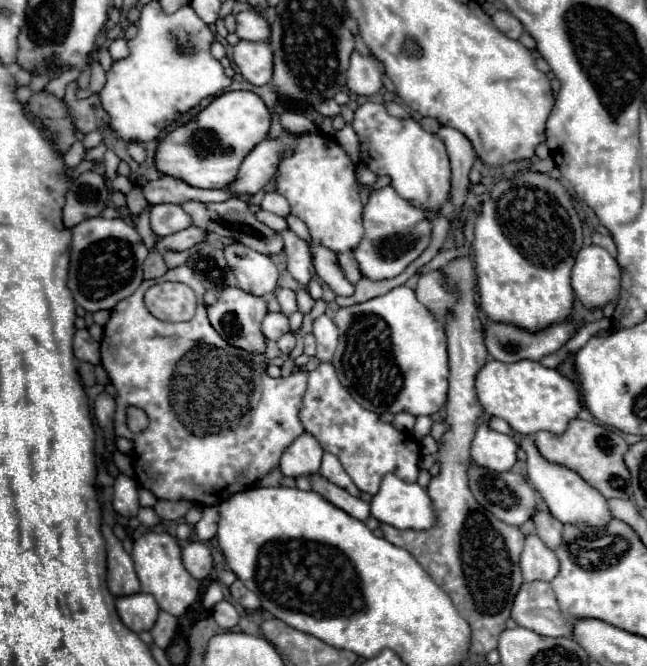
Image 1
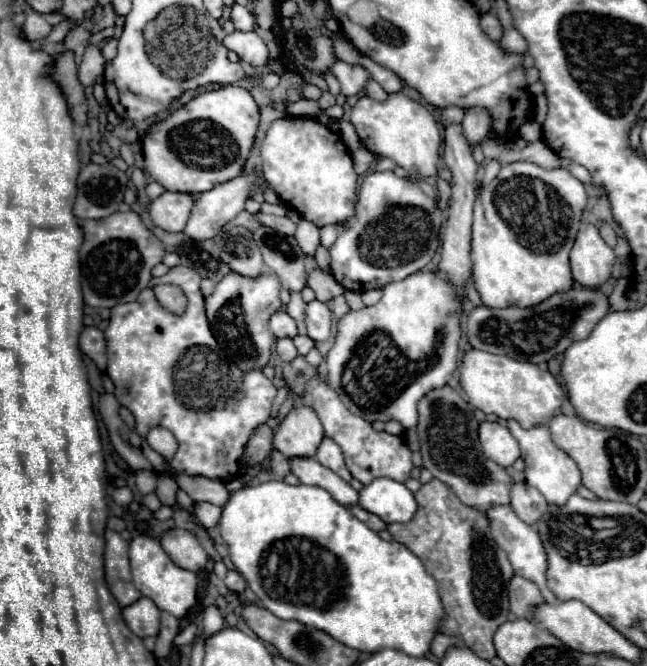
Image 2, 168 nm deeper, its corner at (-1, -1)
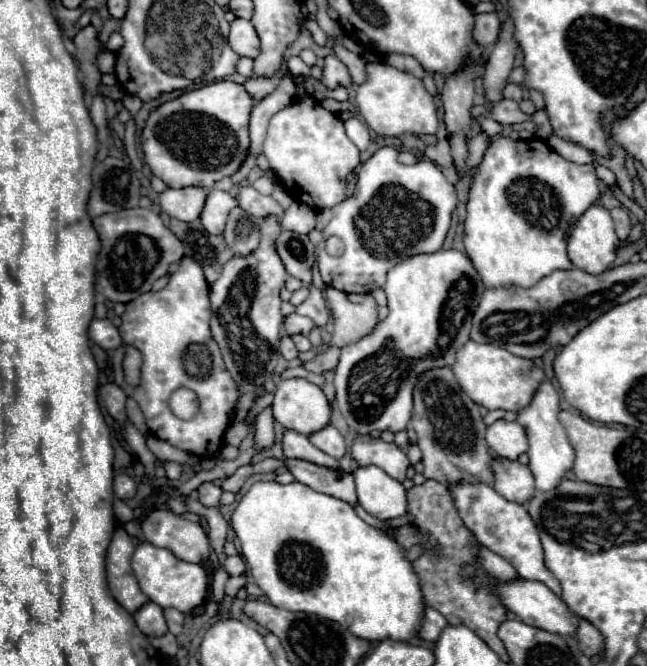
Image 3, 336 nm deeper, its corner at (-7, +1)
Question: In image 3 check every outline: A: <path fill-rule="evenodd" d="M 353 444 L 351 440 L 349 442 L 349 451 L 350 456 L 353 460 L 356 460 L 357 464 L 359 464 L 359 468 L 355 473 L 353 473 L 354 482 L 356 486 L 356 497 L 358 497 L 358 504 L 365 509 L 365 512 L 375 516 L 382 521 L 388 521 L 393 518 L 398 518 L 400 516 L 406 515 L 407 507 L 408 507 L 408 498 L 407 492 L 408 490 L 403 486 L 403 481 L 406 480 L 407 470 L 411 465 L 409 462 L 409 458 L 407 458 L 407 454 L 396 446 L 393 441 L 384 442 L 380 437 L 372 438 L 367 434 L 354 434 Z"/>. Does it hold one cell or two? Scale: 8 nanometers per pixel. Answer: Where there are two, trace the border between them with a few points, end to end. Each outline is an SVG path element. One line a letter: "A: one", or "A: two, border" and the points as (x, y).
A: two, border (360, 467), (377, 465), (401, 483)

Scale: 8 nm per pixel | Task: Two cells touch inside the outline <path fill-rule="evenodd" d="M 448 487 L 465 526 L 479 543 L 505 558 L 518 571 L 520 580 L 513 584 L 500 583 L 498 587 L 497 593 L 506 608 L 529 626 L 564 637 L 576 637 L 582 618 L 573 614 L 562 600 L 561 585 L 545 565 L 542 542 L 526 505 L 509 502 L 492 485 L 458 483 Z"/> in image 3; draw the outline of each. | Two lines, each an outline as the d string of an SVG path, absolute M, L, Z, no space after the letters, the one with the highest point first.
M458 483L458 485L448 487L465 526L473 532L482 546L511 563L518 571L520 580L543 582L557 596L562 597L562 588L559 581L545 565L542 542L526 505L509 502L495 488L492 488L492 485Z
M525 579L514 581L513 584L504 582L500 583L497 593L501 596L506 608L514 612L518 619L526 622L529 626L538 627L540 630L560 634L560 636L564 637L576 637L582 618L573 614L567 603L562 600L562 597L557 596L543 582Z

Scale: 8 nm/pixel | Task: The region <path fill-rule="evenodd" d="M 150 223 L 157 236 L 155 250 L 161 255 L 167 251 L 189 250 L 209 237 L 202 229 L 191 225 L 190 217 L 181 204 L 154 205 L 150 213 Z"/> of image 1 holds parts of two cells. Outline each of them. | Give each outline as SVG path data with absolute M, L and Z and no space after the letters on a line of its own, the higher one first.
M161 203L152 207L150 223L153 233L161 238L183 231L190 226L191 220L181 204Z
M191 225L183 231L174 233L174 235L167 235L166 237L157 238L155 243L155 250L158 254L164 254L167 251L186 251L191 247L197 245L201 241L206 241L208 239L206 232L202 229Z

